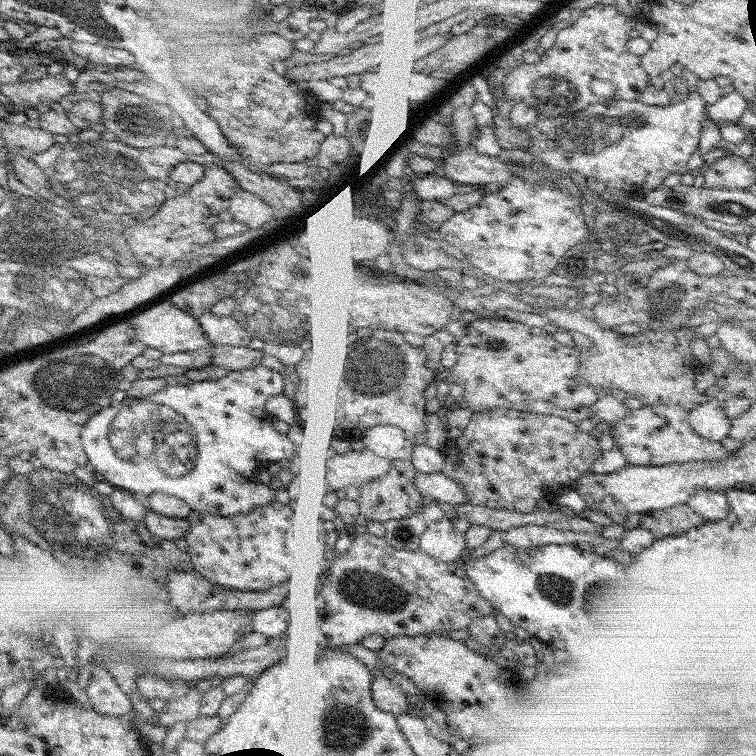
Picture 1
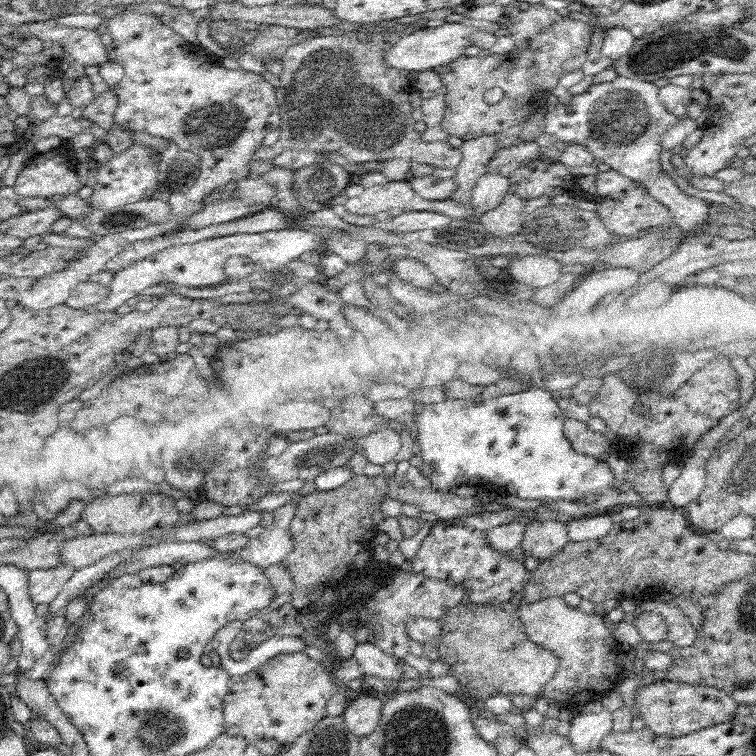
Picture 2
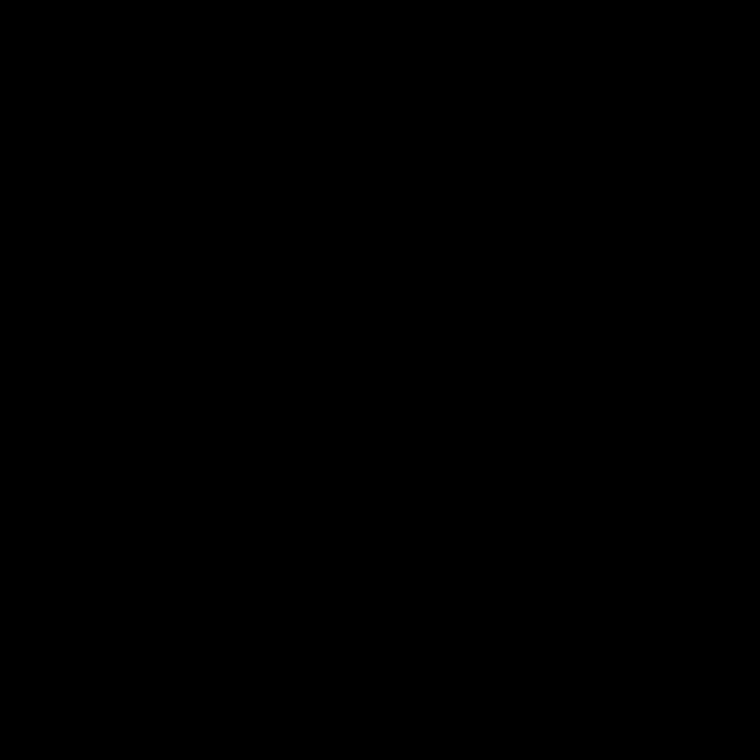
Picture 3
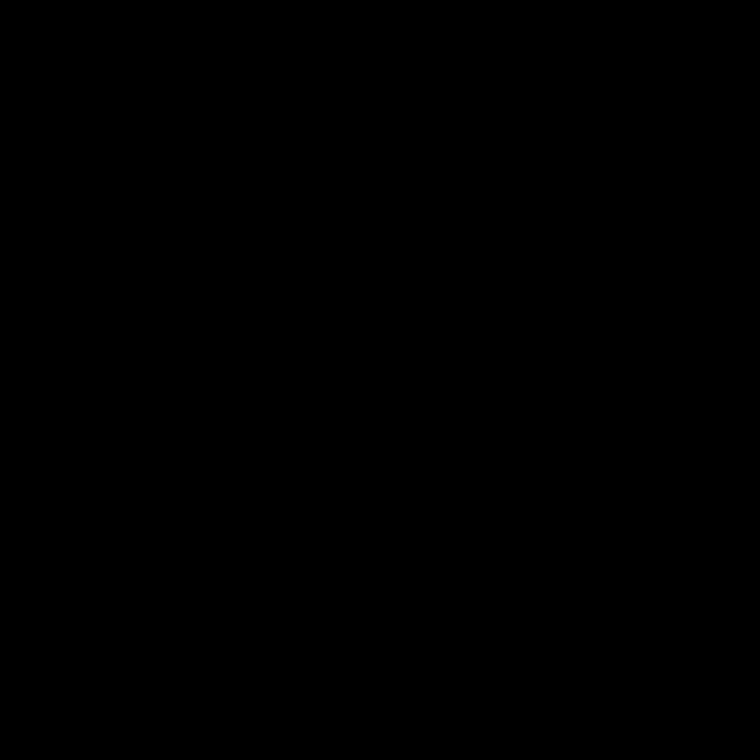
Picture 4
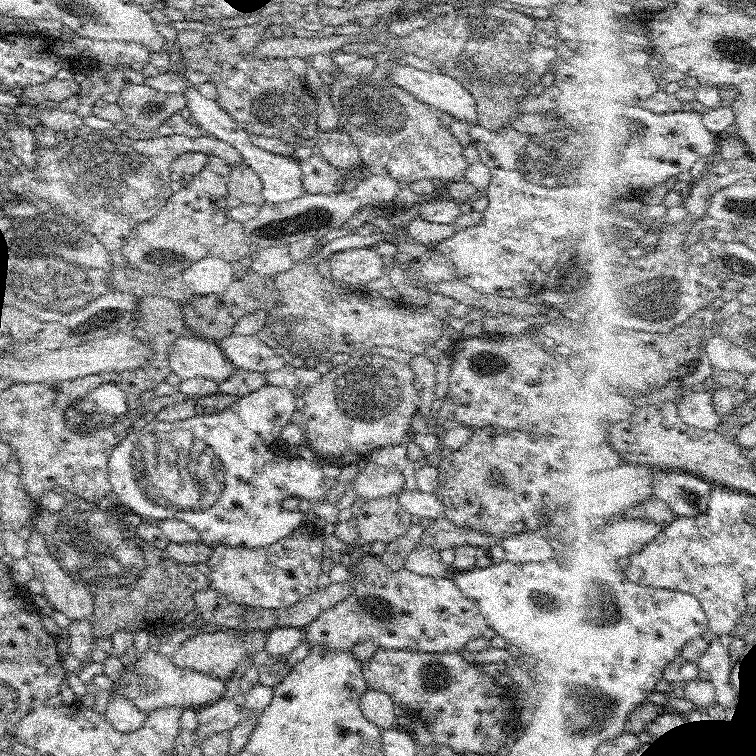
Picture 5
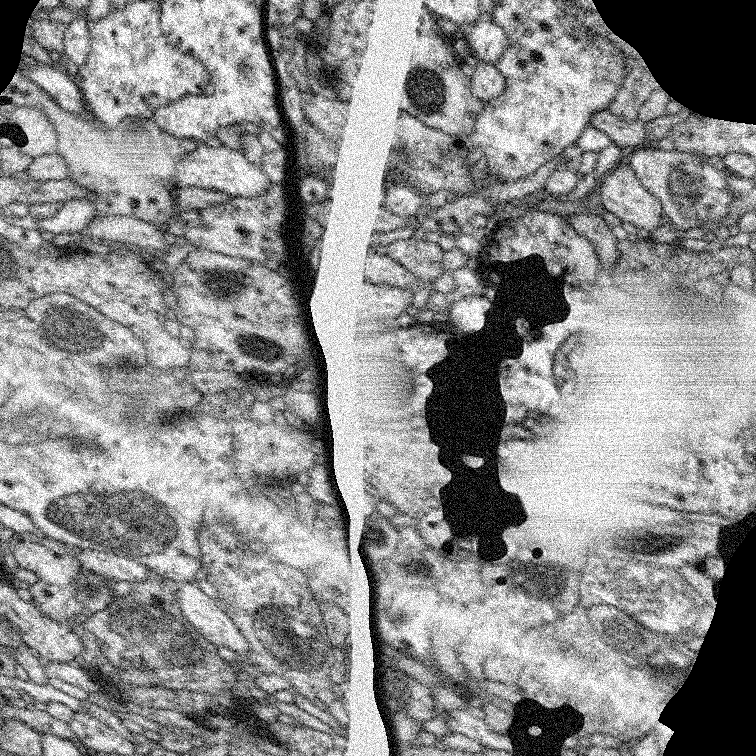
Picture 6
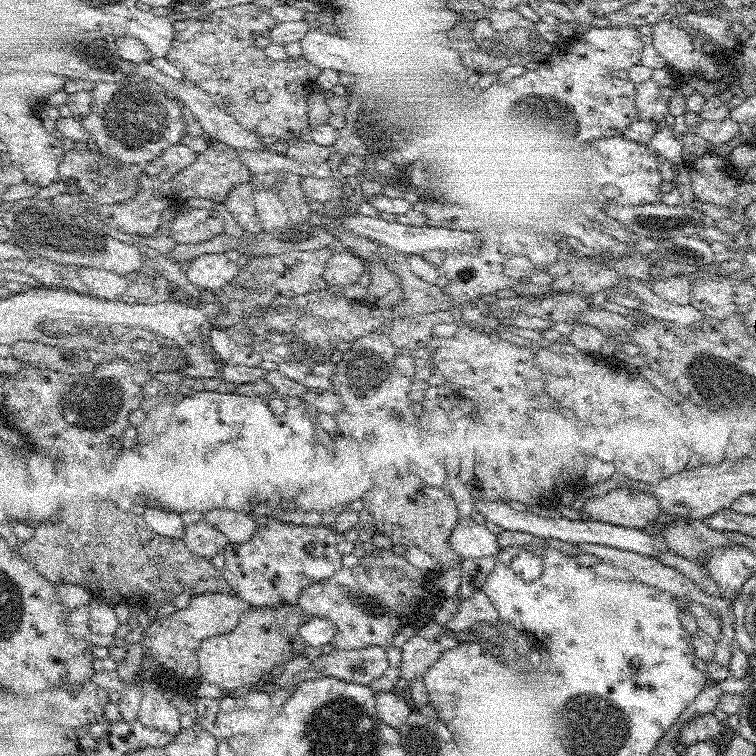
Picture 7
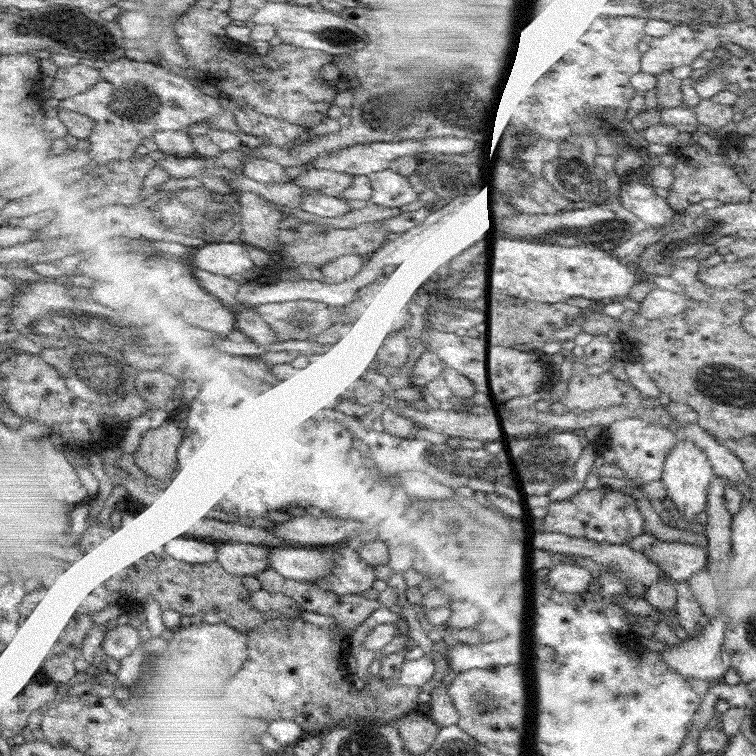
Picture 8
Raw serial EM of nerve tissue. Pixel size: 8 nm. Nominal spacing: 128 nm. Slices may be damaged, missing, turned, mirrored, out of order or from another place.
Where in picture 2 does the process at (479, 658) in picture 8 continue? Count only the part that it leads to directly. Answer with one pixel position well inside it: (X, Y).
(286, 645)

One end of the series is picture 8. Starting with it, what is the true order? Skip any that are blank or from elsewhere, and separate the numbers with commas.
8, 2, 7, 1, 5, 6

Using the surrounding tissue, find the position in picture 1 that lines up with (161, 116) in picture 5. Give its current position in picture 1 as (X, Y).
(154, 123)

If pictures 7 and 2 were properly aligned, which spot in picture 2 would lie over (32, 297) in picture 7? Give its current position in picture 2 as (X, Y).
(723, 297)

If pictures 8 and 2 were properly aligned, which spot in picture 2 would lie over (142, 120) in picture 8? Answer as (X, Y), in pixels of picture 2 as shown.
(607, 138)

